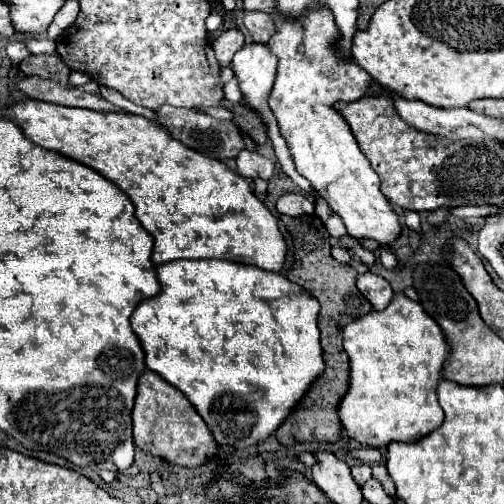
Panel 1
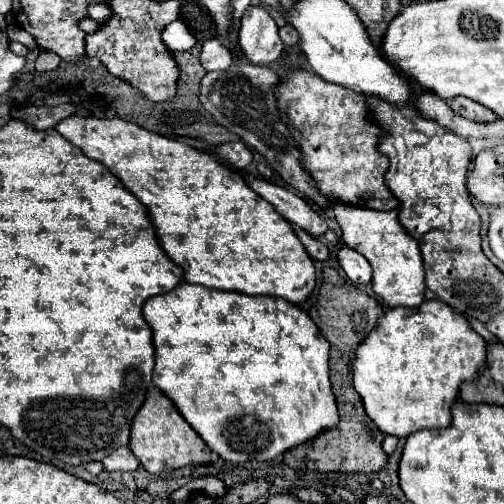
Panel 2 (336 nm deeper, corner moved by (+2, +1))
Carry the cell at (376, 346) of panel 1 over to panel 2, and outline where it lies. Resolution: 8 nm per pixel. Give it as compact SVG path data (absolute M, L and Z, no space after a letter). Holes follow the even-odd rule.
M433 299L423 301L415 309L389 309L379 319L379 327L363 339L353 363L353 383L363 399L367 415L385 435L407 437L419 429L439 429L451 425L451 405L457 401L459 387L465 381L475 381L487 363L487 341L473 331L467 317L451 309L447 303Z

